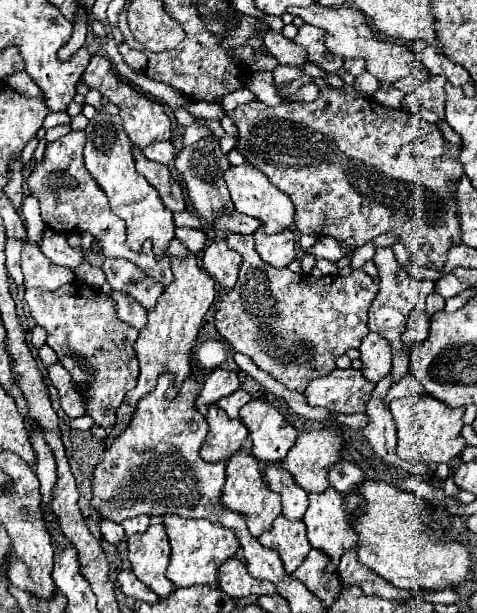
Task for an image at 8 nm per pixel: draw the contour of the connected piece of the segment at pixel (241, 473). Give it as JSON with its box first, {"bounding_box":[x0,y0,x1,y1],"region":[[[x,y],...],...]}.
{"bounding_box":[223,448,281,536],"region":[[[239,448],[239,452],[231,454],[231,458],[227,460],[227,482],[223,488],[223,506],[233,510],[233,512],[243,512],[249,516],[247,524],[249,524],[249,532],[253,536],[261,536],[265,530],[271,528],[271,522],[277,518],[277,514],[281,514],[281,506],[279,506],[279,494],[271,492],[271,488],[265,484],[261,472],[259,472],[259,462],[257,458],[247,452],[245,448]]]}

